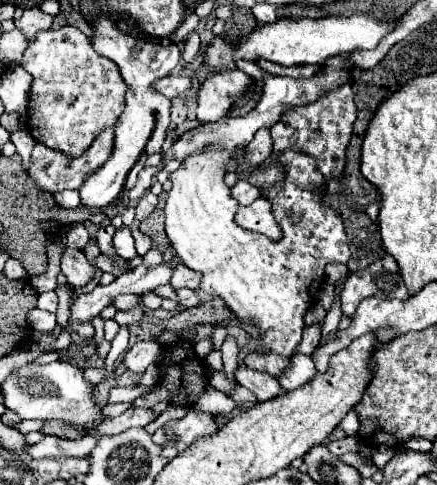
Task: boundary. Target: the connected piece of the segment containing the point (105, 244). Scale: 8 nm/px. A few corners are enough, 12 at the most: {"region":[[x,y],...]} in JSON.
{"region":[[101,226],[95,234],[99,250],[111,254],[119,264],[125,260],[117,256],[111,246],[115,226]]}

